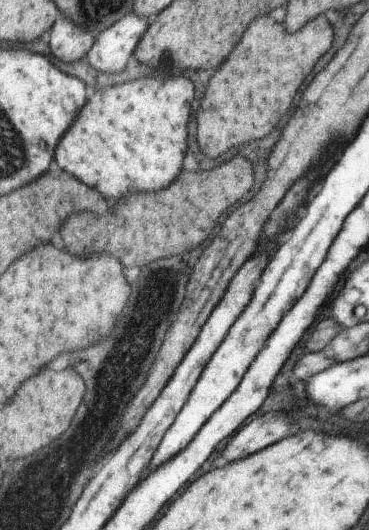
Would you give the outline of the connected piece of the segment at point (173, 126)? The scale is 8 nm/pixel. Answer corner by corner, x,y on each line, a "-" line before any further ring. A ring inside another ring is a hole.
148,77
101,91
89,99
59,142
55,161
75,179
121,201
129,193
169,187
183,171
195,85
185,77

